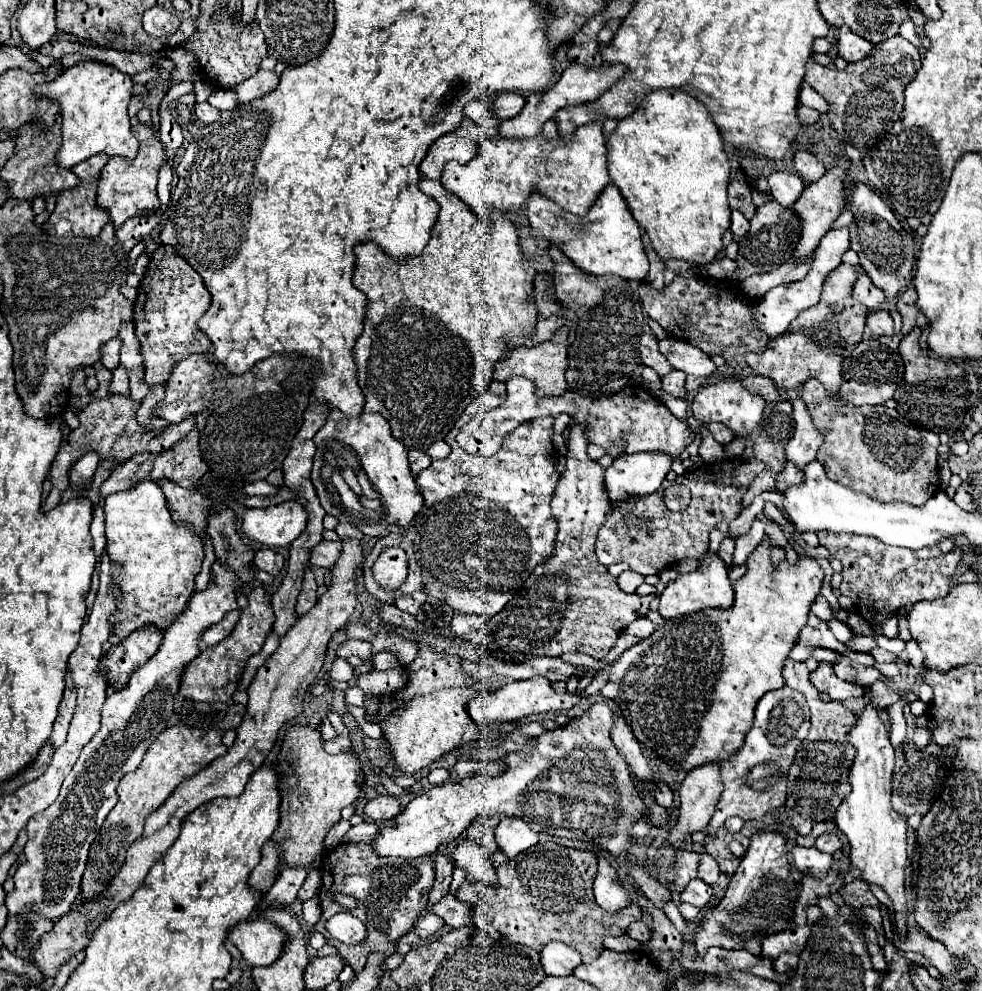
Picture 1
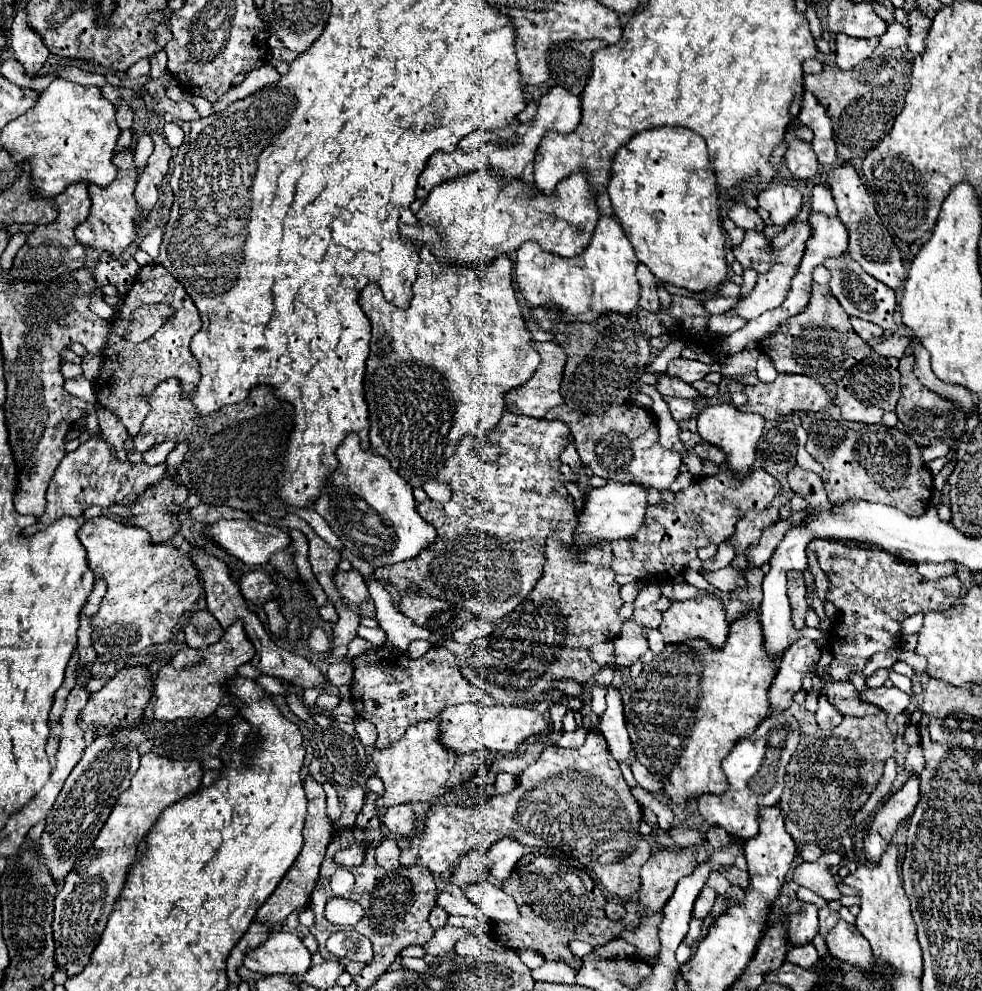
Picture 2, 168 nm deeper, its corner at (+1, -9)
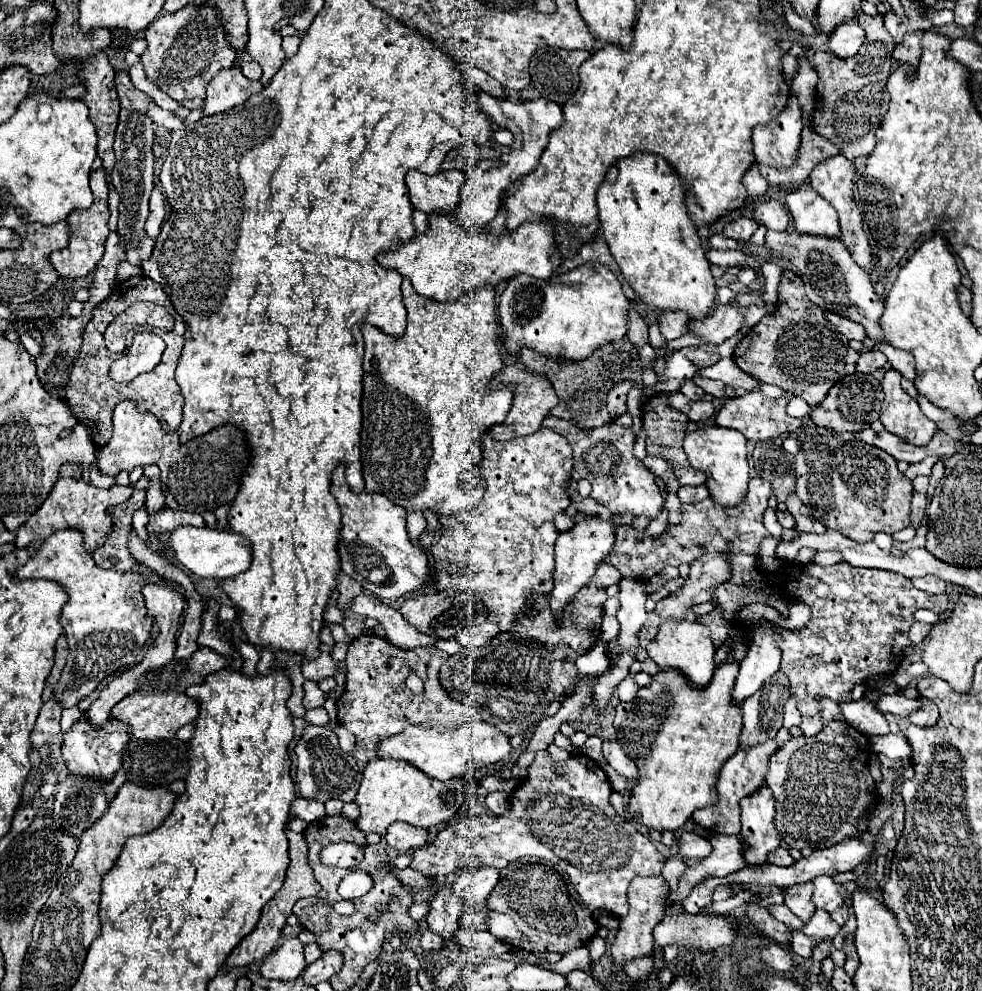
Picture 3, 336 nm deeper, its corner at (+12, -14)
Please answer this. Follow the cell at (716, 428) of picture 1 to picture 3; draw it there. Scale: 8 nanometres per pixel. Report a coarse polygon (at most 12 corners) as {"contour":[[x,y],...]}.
{"contour":[[676,467],[678,483],[698,487],[706,475],[688,467]]}

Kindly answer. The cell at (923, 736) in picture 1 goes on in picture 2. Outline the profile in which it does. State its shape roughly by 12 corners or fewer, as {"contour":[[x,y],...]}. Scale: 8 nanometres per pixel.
{"contour":[[909,746],[905,768],[919,774],[925,766],[921,746]]}

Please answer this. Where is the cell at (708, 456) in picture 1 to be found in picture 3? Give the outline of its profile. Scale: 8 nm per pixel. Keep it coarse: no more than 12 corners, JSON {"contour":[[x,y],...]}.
{"contour":[[706,485],[681,486],[678,497],[684,503],[704,501]]}

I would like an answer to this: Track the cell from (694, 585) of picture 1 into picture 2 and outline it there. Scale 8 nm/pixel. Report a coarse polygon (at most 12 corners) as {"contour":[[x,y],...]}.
{"contour":[[717,592],[675,600],[659,630],[669,642],[705,638],[721,648],[729,632]]}

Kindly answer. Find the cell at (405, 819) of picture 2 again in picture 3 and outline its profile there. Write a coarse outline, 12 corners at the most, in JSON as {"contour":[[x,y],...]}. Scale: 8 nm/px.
{"contour":[[392,823],[386,843],[398,853],[426,845],[428,831]]}

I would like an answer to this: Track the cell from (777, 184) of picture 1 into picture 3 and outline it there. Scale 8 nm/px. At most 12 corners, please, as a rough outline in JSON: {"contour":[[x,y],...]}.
{"contour":[[776,199],[762,201],[754,219],[766,229],[786,231],[788,211]]}

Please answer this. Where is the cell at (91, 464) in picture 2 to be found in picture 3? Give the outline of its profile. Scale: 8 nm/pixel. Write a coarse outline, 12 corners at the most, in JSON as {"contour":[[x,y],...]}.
{"contour":[[62,477],[50,499],[22,527],[14,545],[26,549],[60,529],[84,533],[92,553],[106,541],[106,509],[134,487],[96,489]]}

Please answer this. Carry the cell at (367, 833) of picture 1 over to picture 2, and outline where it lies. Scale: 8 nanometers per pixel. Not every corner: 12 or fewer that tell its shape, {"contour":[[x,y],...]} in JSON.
{"contour":[[383,838],[375,848],[377,862],[387,868],[399,868],[399,846]]}

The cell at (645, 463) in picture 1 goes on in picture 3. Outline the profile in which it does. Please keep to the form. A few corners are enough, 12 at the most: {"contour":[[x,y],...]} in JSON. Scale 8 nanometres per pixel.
{"contour":[[584,517],[556,539],[550,611],[592,579],[616,539],[612,521]]}

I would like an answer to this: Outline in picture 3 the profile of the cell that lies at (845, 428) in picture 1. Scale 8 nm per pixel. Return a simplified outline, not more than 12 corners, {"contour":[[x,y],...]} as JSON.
{"contour":[[798,429],[796,495],[856,543],[910,525],[886,451]]}

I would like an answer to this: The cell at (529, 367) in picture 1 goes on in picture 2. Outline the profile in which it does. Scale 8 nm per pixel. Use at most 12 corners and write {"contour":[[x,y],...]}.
{"contour":[[535,342],[535,374],[505,394],[517,414],[543,418],[563,404],[567,354],[555,342]]}

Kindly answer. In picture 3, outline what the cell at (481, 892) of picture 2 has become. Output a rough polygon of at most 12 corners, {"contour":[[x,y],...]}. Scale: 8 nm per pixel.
{"contour":[[488,911],[488,931],[496,939],[524,941],[526,935],[502,913]]}

